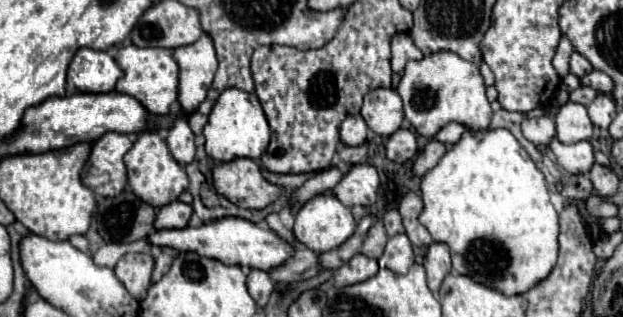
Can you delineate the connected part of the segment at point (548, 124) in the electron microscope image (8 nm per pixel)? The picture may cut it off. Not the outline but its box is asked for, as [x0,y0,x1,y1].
[522,117,556,145]

